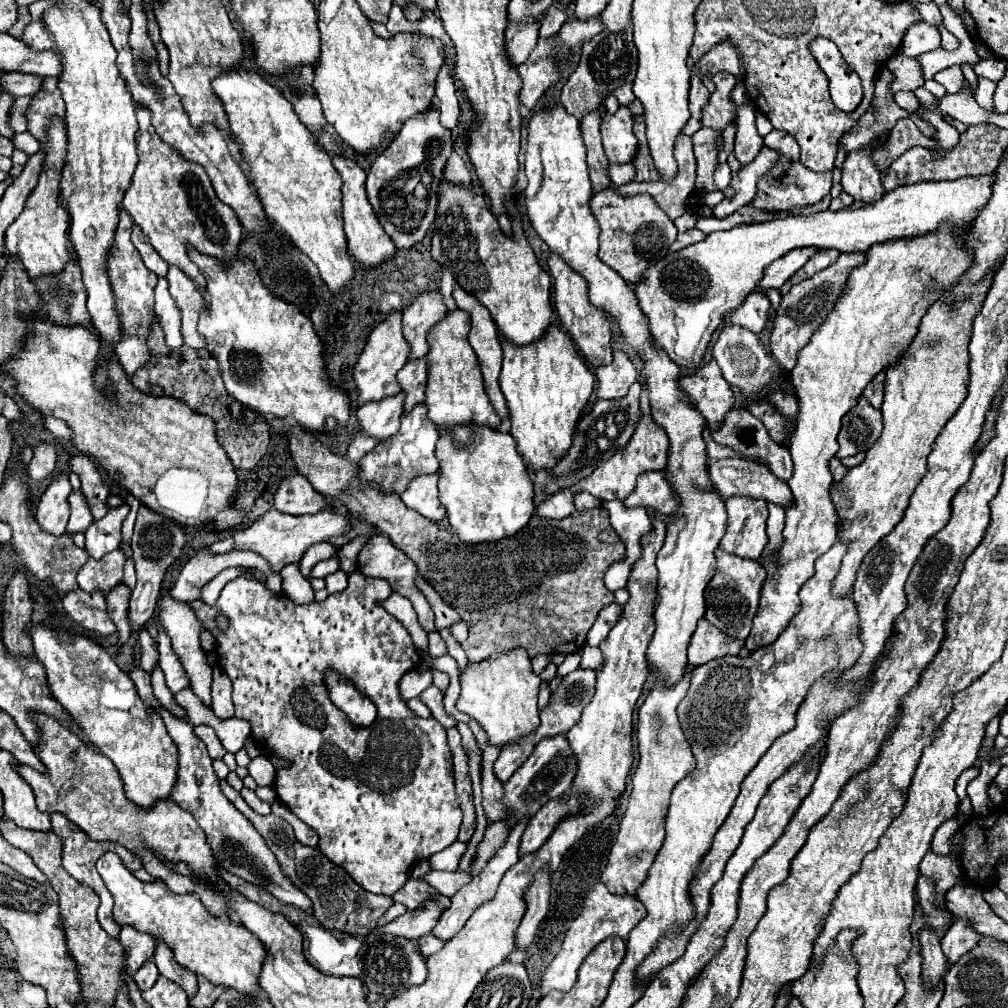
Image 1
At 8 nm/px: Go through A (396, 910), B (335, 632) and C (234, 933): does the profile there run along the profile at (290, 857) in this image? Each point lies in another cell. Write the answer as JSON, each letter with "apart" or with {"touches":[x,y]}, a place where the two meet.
{"A":{"touches":[382,915]},"B":{"touches":[350,875]},"C":"apart"}

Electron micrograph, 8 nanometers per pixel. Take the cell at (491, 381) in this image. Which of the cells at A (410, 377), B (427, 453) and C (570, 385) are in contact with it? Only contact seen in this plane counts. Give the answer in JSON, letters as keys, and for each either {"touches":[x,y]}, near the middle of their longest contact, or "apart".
{"A":"apart","B":"apart","C":{"touches":[498,381]}}

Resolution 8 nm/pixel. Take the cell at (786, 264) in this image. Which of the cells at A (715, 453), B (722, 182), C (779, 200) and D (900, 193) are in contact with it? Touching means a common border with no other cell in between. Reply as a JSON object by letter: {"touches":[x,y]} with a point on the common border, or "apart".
{"A":"apart","B":"apart","C":"apart","D":{"touches":[783,255]}}

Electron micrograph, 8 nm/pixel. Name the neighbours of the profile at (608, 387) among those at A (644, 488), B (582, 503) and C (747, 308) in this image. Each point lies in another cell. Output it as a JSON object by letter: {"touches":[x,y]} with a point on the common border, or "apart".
{"A":"apart","B":"apart","C":"apart"}

